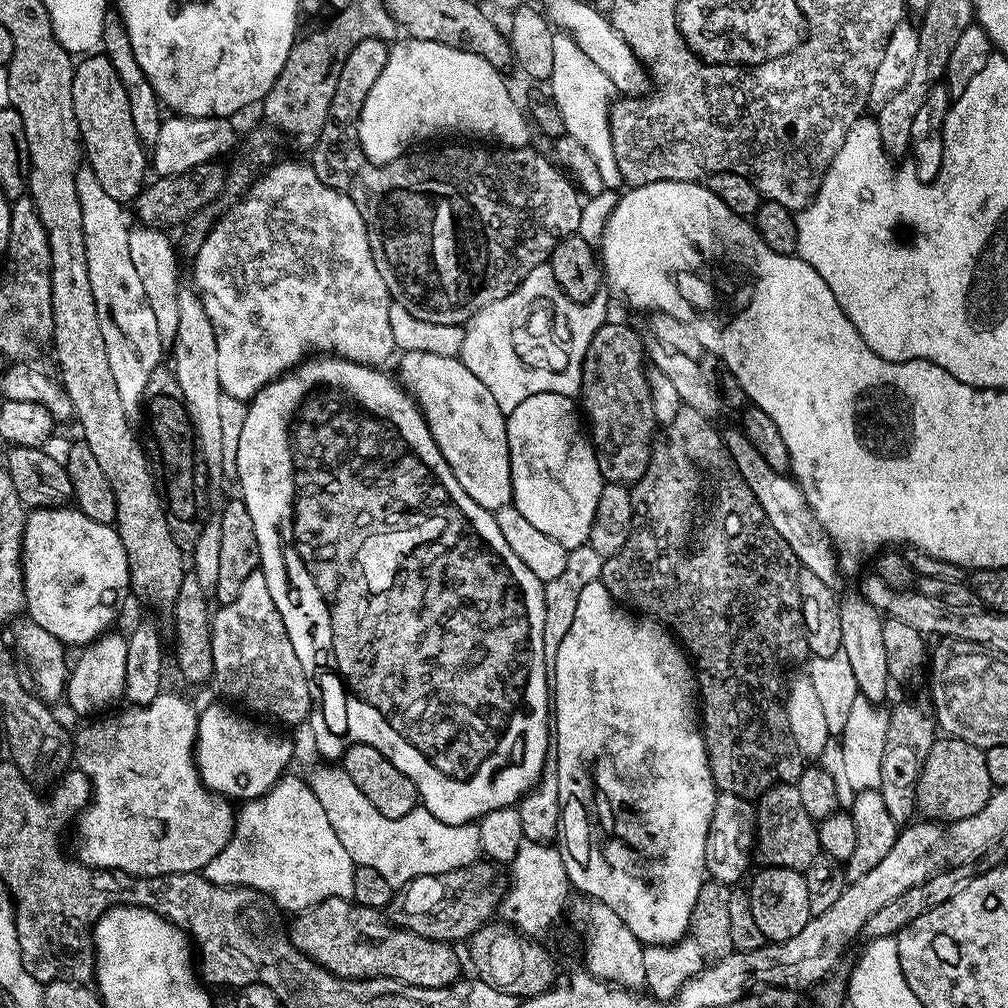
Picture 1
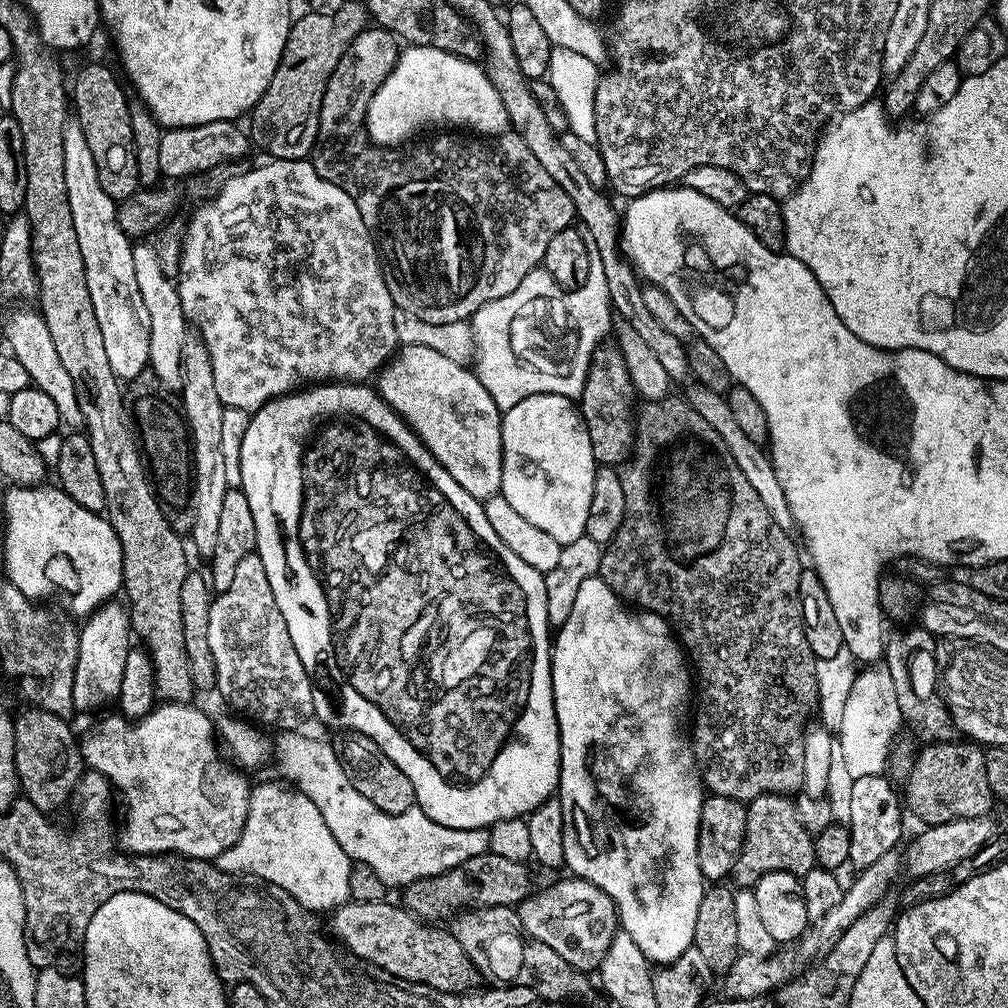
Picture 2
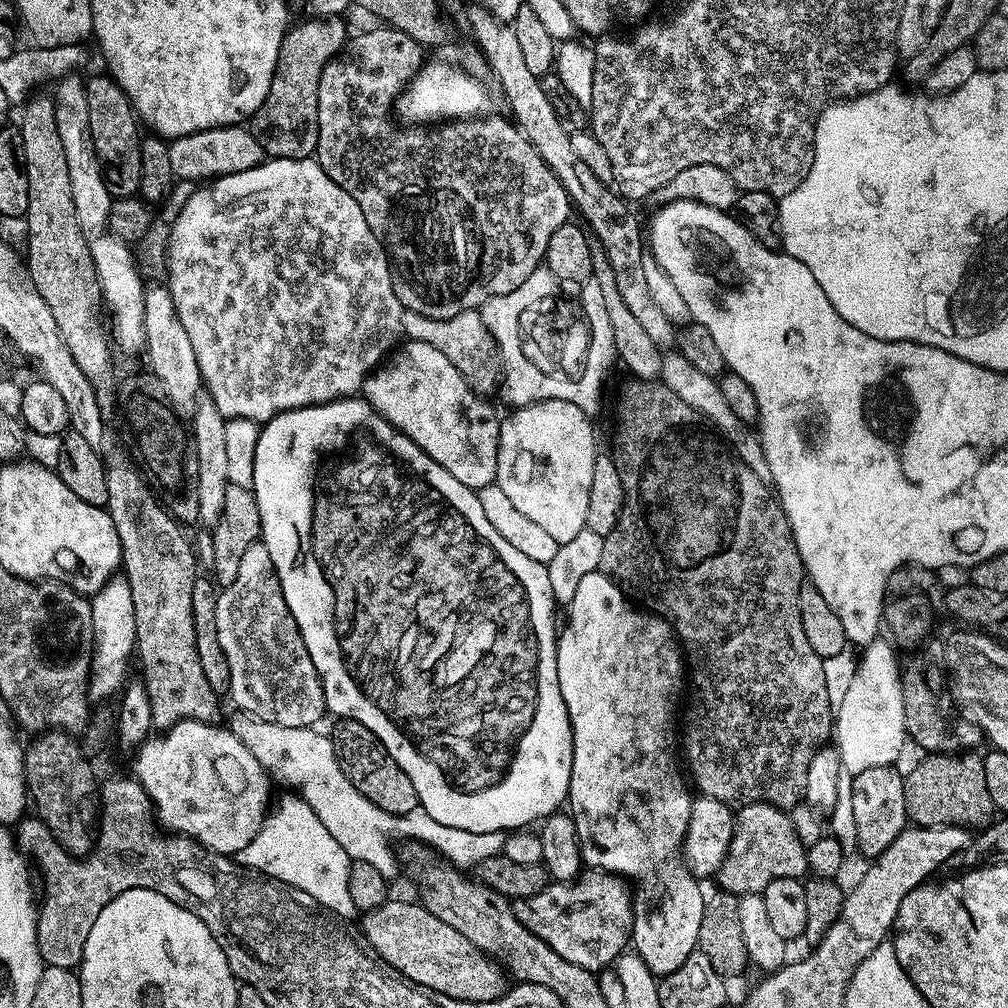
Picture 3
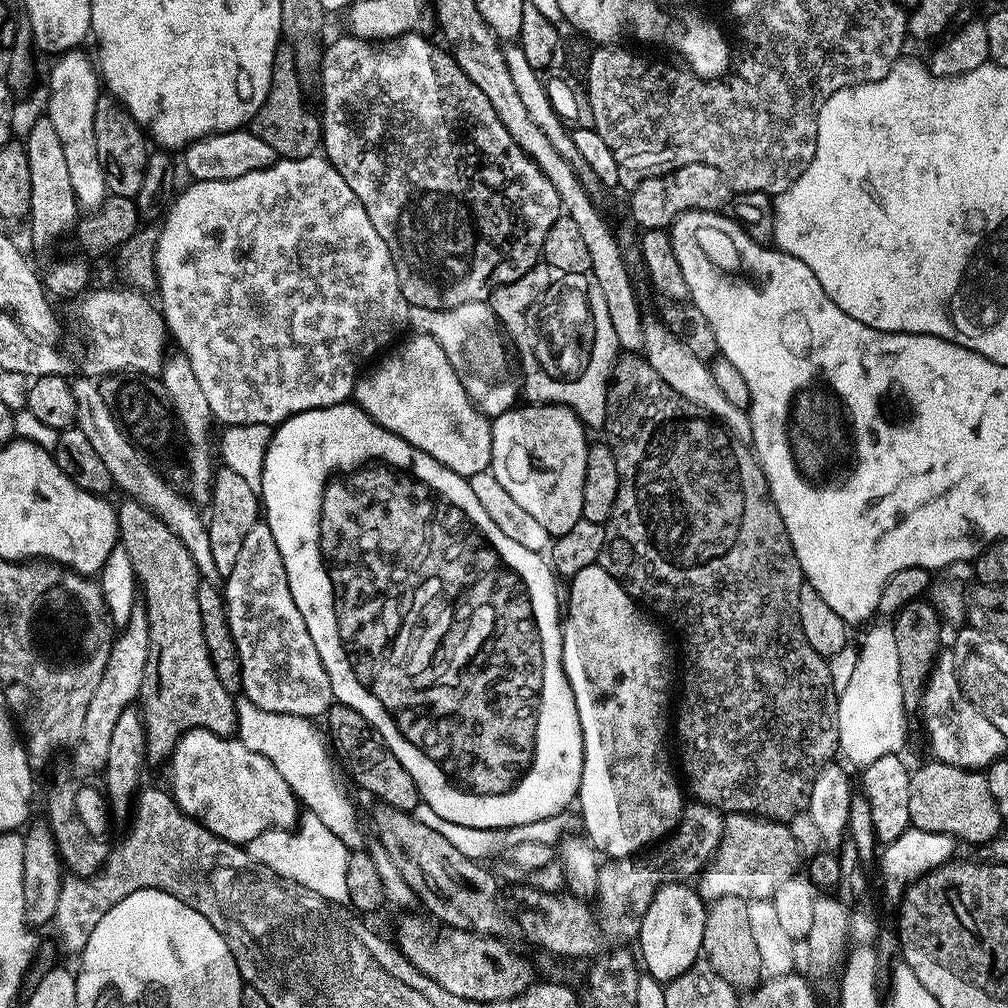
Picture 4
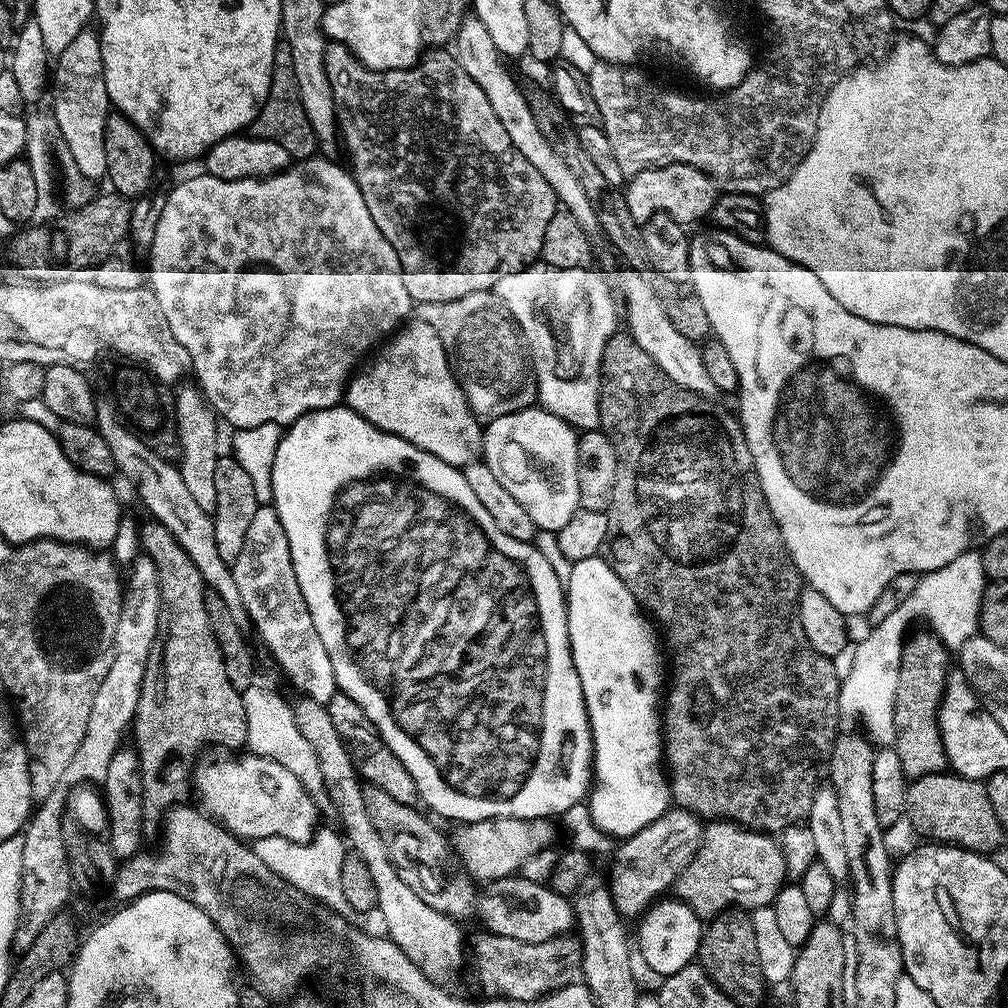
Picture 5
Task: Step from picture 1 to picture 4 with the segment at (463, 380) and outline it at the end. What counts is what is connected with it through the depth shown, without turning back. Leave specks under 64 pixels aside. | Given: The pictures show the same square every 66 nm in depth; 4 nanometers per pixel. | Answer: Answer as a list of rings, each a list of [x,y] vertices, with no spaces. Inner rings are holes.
[[[427,335],[410,336],[409,340],[401,339],[373,372],[365,371],[356,381],[355,403],[371,420],[454,470],[454,474],[467,478],[489,471],[492,467],[489,417],[472,404],[439,342]]]

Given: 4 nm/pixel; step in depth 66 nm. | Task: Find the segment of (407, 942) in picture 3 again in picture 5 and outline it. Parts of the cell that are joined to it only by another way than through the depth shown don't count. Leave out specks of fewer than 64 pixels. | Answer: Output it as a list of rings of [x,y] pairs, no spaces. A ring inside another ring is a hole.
[[[490,931],[483,935],[473,944],[471,941],[470,968],[472,964],[485,997],[530,1002],[581,979],[584,946],[575,935],[555,936],[546,942],[518,942],[518,938],[506,938]]]

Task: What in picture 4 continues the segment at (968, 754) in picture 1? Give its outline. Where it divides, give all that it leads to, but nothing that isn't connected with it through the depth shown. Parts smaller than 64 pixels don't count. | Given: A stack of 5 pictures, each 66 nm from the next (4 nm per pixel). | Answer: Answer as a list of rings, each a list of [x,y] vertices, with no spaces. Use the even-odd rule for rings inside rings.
[[[935,758],[929,761],[915,769],[910,778],[911,827],[946,834],[958,842],[989,844],[1002,830],[1002,821],[994,794],[990,794],[987,775],[980,770],[943,764]]]

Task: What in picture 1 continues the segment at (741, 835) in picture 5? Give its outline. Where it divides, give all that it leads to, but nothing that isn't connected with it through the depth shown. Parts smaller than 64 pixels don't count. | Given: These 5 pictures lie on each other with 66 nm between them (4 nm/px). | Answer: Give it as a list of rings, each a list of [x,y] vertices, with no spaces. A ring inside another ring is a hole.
[[[795,783],[775,784],[773,788],[768,788],[759,797],[755,810],[754,852],[757,857],[760,855],[761,865],[769,868],[789,868],[803,873],[810,866],[810,862],[814,862],[814,858],[821,855],[817,821],[802,806],[801,794]]]

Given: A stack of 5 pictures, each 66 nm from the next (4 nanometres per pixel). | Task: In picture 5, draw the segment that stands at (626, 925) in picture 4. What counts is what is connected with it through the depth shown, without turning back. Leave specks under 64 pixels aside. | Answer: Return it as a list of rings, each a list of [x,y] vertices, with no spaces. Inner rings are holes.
[[[679,806],[669,807],[668,812],[646,826],[641,832],[629,836],[615,849],[616,865],[612,868],[612,900],[621,917],[643,917],[653,904],[675,885],[676,880],[690,866],[704,841],[706,824],[696,813]],[[523,874],[493,880],[483,889],[478,900],[478,916],[484,919],[487,931],[518,938],[518,942],[546,942],[555,936],[571,933],[574,913],[567,896],[559,896],[547,883],[536,884]]]

